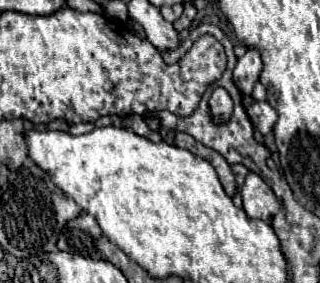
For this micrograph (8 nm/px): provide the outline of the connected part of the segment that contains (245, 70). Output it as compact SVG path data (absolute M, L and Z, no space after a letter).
M247 50L245 56L237 60L237 66L233 70L233 82L243 94L251 94L255 82L261 74L261 56L257 50Z

